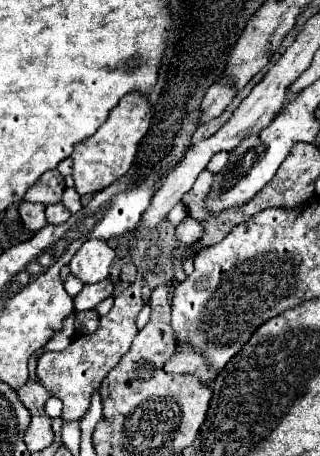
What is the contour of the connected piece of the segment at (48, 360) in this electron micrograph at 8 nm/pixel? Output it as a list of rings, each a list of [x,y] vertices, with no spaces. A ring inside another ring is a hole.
[[[130,285],[124,289],[116,299],[114,307],[110,309],[108,315],[100,317],[100,327],[92,335],[78,335],[64,351],[48,351],[38,359],[36,373],[46,389],[54,393],[64,403],[62,409],[62,419],[64,421],[80,421],[84,413],[90,407],[90,397],[92,391],[100,389],[102,379],[108,375],[108,371],[122,359],[122,355],[130,349],[138,329],[134,325],[136,315],[144,307],[142,301],[142,285]]]

